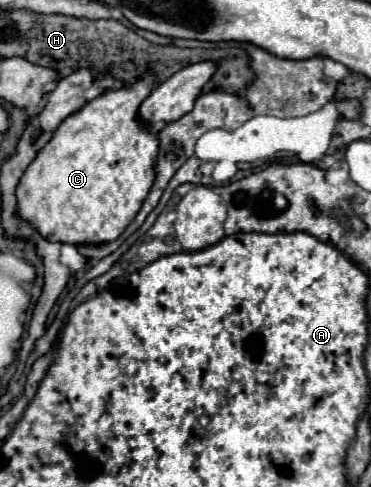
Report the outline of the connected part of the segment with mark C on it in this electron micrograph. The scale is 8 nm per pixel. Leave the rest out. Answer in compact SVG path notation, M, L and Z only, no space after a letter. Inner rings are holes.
M144 74L136 84L128 86L128 88L122 88L122 90L116 90L116 92L104 92L100 94L98 98L94 98L92 102L88 102L80 112L72 114L70 118L66 118L54 132L54 136L50 138L50 142L38 152L38 156L34 158L34 162L26 168L26 172L22 174L20 178L20 184L16 188L16 214L18 218L26 220L42 238L46 238L48 242L62 242L62 244L106 244L106 242L112 242L116 240L124 230L126 226L134 220L134 216L138 214L144 198L148 196L150 192L150 186L154 182L154 164L156 164L156 156L158 156L158 136L142 122L136 120L136 114L138 114L138 108L140 104L144 102L144 98L150 94L154 86L154 76L152 74Z

